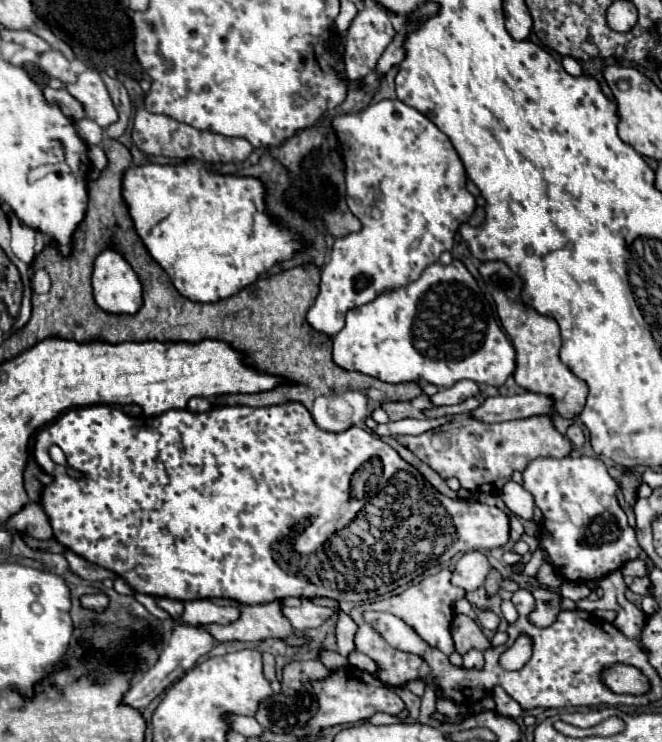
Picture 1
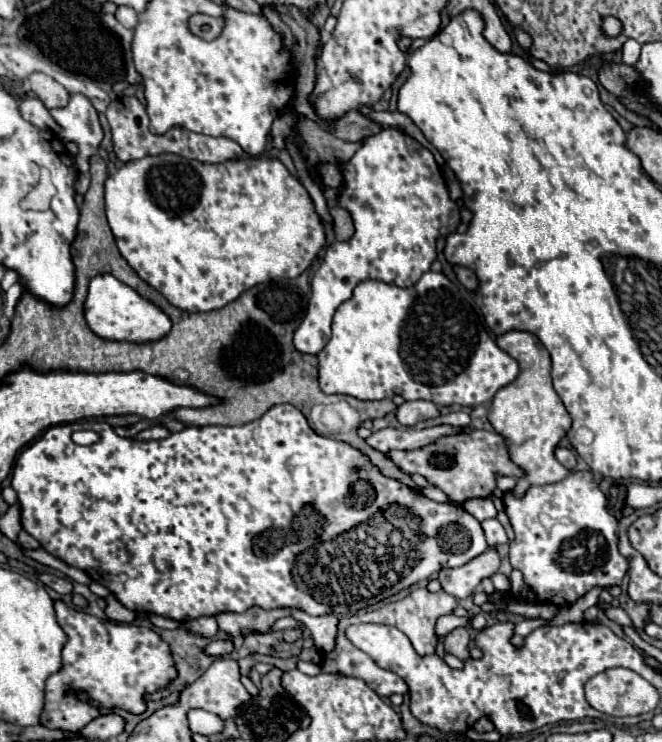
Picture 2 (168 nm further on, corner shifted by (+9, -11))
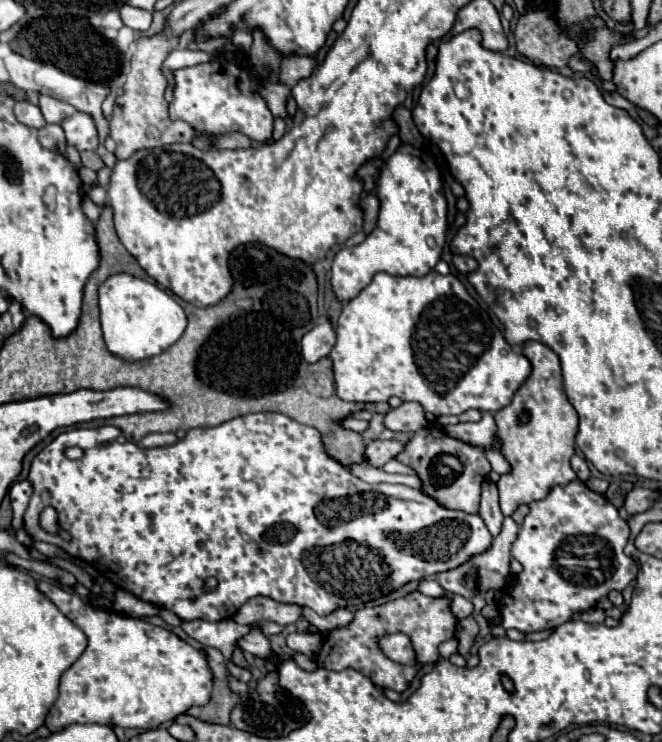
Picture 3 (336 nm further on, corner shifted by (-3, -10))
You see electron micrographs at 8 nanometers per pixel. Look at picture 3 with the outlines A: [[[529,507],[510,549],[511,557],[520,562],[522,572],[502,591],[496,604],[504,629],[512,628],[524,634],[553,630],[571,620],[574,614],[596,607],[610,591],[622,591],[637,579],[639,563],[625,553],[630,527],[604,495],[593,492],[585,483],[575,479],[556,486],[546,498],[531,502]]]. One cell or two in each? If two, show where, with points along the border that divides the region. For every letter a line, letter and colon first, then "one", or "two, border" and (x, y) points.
A: one

